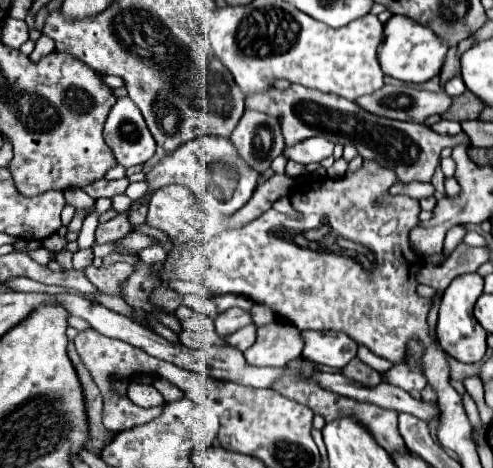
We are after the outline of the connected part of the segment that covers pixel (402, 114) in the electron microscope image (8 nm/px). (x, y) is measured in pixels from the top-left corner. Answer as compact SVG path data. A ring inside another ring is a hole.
M383 86L381 90L361 96L357 104L371 114L391 120L407 120L423 124L433 114L445 114L451 108L451 96L445 92L427 92L409 86Z

